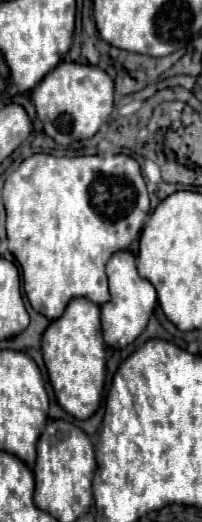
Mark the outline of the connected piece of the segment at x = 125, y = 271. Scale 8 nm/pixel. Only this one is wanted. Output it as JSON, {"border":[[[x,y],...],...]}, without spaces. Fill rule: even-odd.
{"border":[[[119,251],[109,259],[107,277],[109,277],[111,299],[101,305],[103,339],[109,347],[125,347],[133,343],[139,337],[139,333],[145,329],[147,319],[155,309],[157,293],[155,293],[155,287],[145,277],[139,277],[135,257],[129,251]]]}

